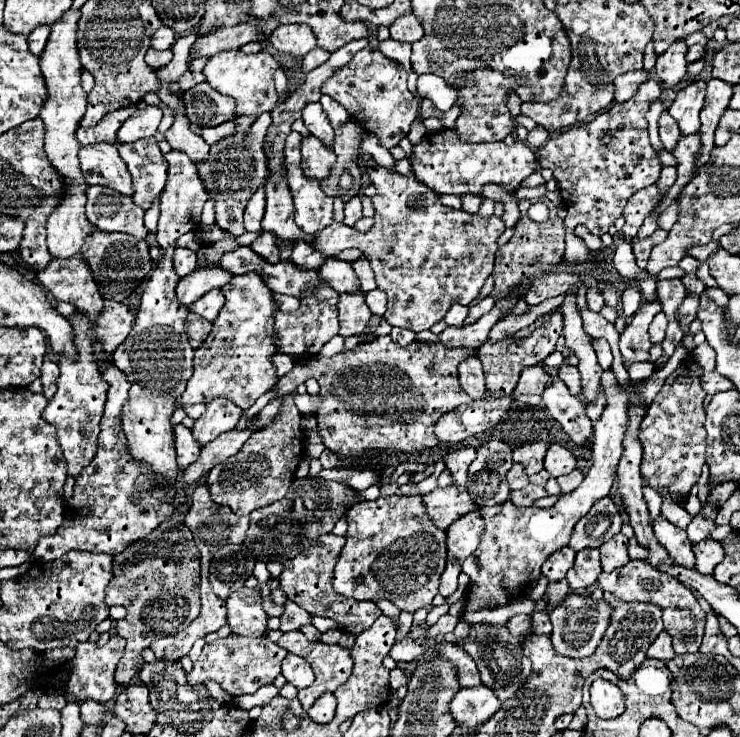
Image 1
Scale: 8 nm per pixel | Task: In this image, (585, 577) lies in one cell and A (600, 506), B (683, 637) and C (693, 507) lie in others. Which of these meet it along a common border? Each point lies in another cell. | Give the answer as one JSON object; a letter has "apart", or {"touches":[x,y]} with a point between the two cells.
{"A":{"touches":[587,547]},"B":"apart","C":"apart"}

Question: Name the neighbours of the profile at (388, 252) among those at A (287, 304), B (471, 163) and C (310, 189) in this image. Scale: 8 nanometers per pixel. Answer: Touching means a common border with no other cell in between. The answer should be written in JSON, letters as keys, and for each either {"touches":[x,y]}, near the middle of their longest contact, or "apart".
{"A":"apart","B":{"touches":[427,186]},"C":{"touches":[326,226]}}

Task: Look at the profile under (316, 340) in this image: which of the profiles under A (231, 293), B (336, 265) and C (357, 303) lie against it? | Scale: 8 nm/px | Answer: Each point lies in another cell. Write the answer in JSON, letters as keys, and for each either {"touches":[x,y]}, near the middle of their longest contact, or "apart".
{"A":{"touches":[275,331]},"B":{"touches":[329,285]},"C":{"touches":[337,314]}}

